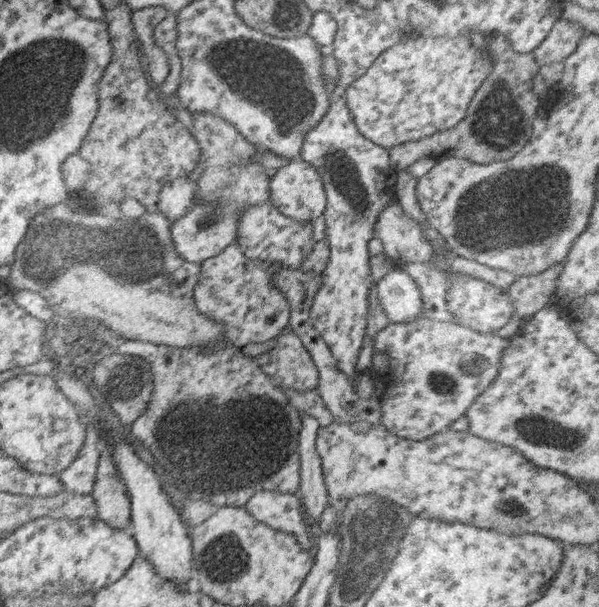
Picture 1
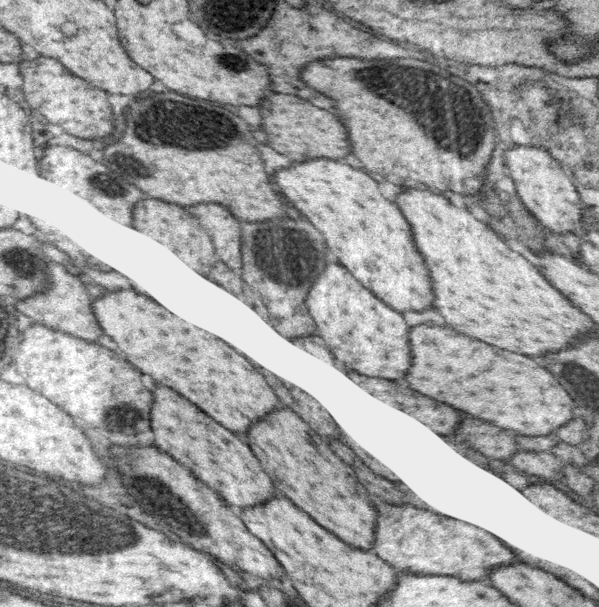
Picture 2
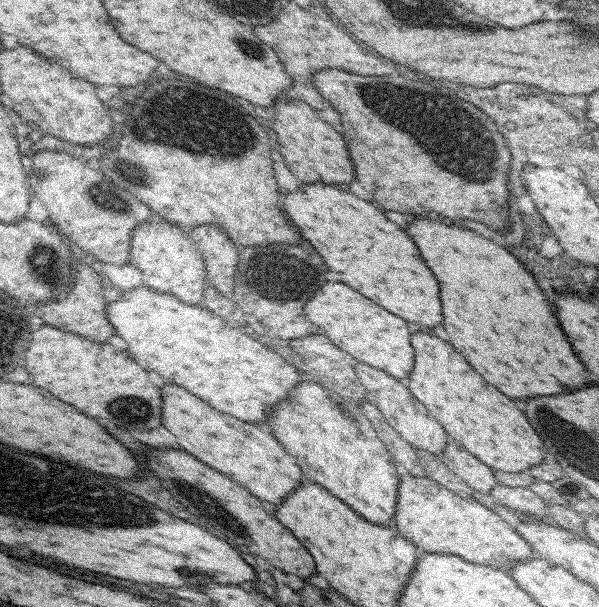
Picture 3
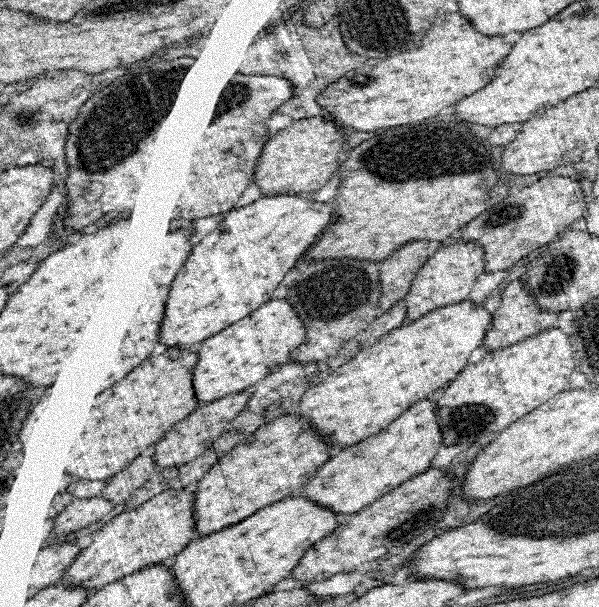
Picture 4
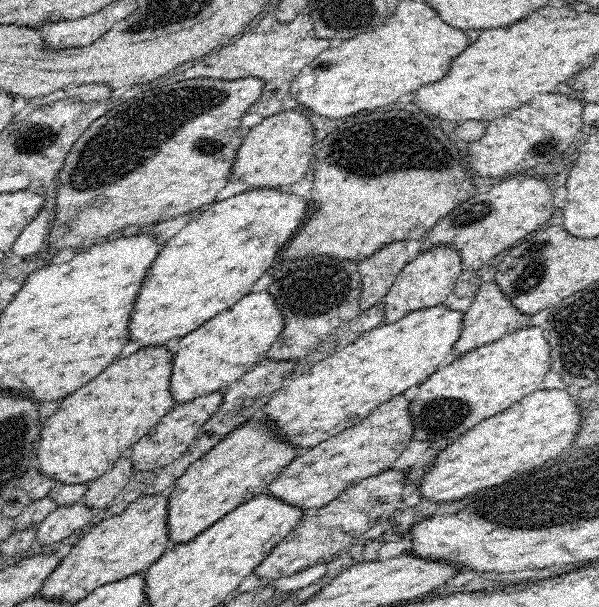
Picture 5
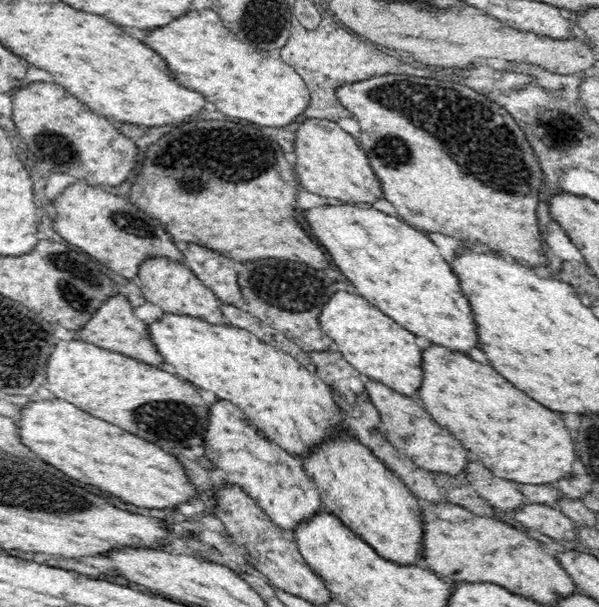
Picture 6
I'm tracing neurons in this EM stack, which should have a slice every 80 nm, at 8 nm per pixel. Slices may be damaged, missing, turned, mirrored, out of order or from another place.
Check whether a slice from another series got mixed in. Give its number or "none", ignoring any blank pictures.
1

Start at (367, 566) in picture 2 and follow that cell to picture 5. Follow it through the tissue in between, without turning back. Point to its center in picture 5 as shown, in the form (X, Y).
(179, 587)

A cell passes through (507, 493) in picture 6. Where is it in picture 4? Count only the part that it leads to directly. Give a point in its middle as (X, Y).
(120, 487)

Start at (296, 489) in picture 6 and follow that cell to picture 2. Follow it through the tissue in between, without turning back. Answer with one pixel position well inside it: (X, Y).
(225, 463)

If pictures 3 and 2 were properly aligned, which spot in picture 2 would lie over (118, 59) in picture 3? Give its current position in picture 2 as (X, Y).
(131, 77)

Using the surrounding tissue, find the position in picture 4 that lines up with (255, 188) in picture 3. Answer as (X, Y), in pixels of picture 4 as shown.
(372, 200)

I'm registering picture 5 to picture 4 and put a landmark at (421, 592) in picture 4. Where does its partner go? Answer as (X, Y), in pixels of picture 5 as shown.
(396, 577)

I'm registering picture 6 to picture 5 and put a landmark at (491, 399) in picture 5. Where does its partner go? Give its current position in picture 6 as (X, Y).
(102, 401)

